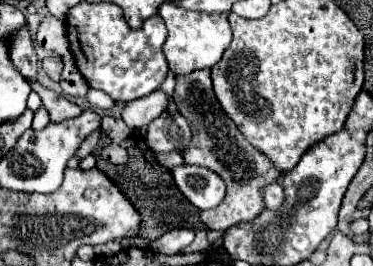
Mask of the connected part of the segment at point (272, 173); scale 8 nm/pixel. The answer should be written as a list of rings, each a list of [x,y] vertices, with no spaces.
[[[198,69],[186,77],[176,77],[176,89],[174,89],[174,103],[178,111],[188,119],[190,129],[192,129],[192,141],[190,147],[186,147],[184,161],[190,165],[202,165],[218,173],[224,183],[226,183],[226,197],[224,201],[208,211],[200,213],[202,223],[208,229],[214,231],[226,231],[232,225],[252,221],[262,213],[264,207],[264,197],[262,189],[282,177],[266,157],[254,149],[246,137],[242,137],[238,125],[226,117],[224,109],[218,105],[218,99],[214,97],[212,89],[212,79],[210,79],[210,69]]]

